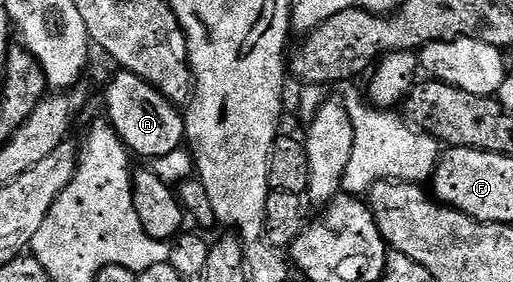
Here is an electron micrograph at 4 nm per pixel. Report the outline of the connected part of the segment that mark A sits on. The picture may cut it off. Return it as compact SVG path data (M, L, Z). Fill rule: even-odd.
M126 71L116 72L116 77L107 85L107 117L112 129L120 141L136 158L139 157L167 157L175 153L179 148L184 148L187 135L187 123L180 106L174 105L161 91L157 91L149 83L145 83L137 75Z

